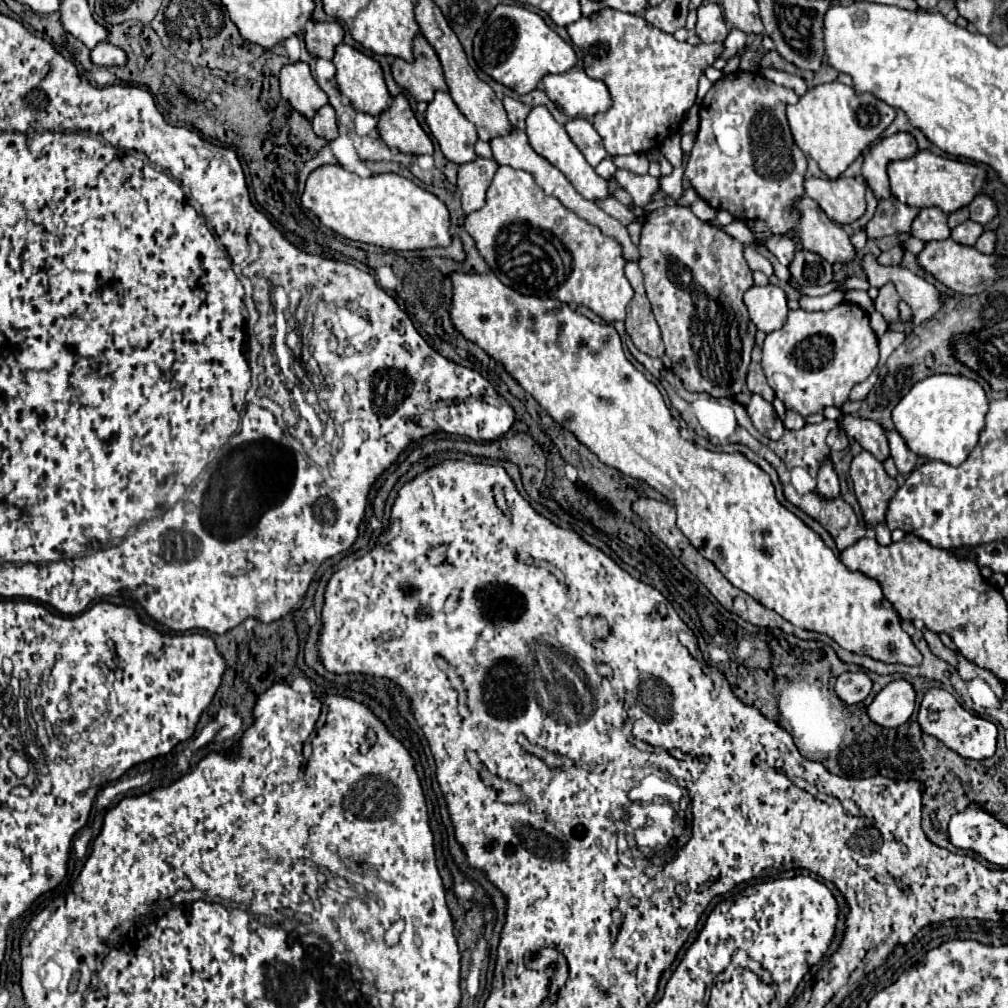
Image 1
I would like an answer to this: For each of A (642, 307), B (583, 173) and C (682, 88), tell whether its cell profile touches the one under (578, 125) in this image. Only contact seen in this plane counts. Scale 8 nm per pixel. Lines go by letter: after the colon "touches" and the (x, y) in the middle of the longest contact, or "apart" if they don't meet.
A: apart
B: touches (577, 148)
C: touches (599, 136)

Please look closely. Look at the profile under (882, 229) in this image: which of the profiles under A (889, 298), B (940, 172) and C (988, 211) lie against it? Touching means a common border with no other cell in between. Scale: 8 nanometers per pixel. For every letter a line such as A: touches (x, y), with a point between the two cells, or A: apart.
A: apart
B: touches (904, 203)
C: apart

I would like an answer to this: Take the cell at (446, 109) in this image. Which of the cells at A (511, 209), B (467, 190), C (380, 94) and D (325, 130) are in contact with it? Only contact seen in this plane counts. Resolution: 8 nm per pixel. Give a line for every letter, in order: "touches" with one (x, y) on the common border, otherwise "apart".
A: apart
B: touches (468, 162)
C: apart
D: apart

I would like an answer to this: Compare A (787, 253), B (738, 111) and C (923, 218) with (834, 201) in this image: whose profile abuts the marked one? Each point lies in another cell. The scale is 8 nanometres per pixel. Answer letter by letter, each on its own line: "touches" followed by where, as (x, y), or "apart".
A: apart
B: touches (803, 186)
C: apart

